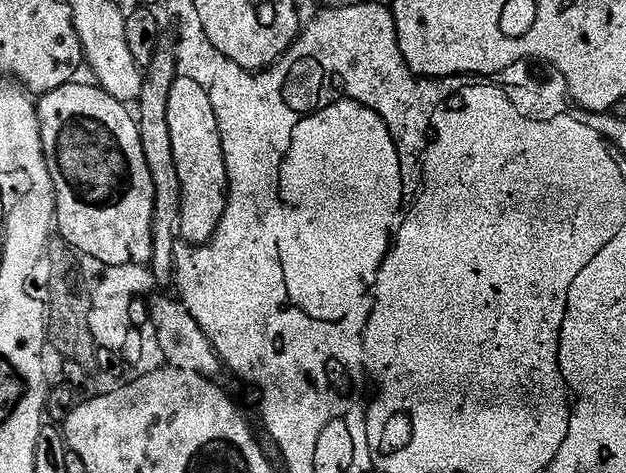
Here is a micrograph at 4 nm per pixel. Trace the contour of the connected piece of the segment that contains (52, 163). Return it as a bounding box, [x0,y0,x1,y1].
[37,83,155,267]

